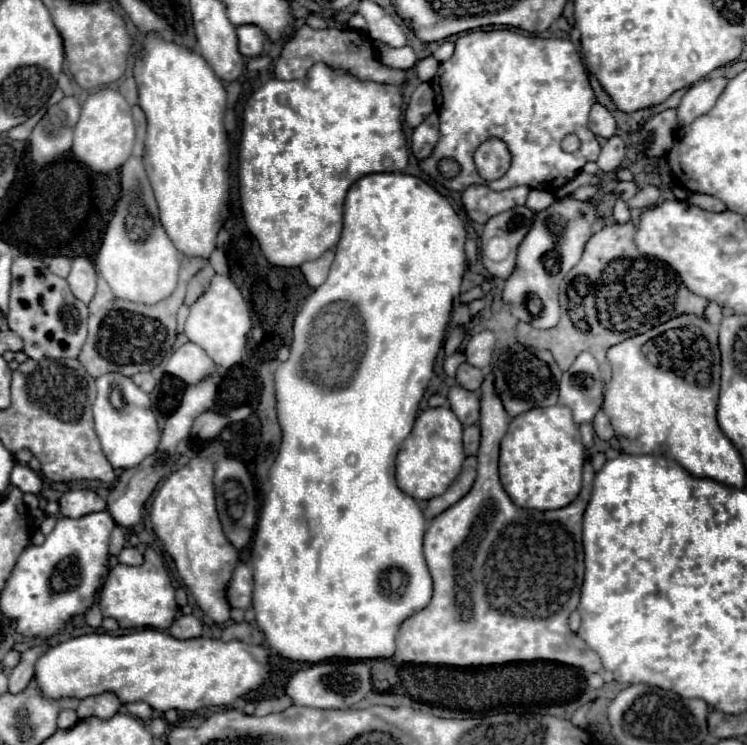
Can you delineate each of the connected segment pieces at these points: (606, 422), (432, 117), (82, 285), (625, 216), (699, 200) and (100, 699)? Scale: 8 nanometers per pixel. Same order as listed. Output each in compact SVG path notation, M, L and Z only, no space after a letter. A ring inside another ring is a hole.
M598 411L598 415L594 417L594 431L596 431L596 435L602 439L602 441L610 441L612 437L614 437L614 431L612 431L612 427L610 427L610 419L602 413L602 411Z
M430 113L420 125L418 129L414 129L412 133L412 153L418 157L418 159L426 159L434 145L438 141L438 113Z
M76 257L72 263L72 271L68 275L68 285L70 291L74 293L76 299L82 303L90 303L94 293L96 293L96 269L86 257Z
M618 198L614 205L614 223L624 225L624 223L628 223L628 221L630 221L630 211L628 211L626 203L624 203L621 198Z
M692 193L692 195L688 195L686 201L692 203L692 205L696 205L696 207L700 207L700 209L704 209L704 211L712 211L712 213L722 213L722 211L726 211L726 205L724 205L720 199L714 199L712 195Z
M106 693L106 695L94 695L94 697L86 697L80 701L76 713L78 719L90 719L90 717L98 717L98 719L110 719L112 715L116 715L120 711L120 703L116 699L116 695Z

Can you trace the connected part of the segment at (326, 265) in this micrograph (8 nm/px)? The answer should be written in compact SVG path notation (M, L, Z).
M326 251L320 259L308 261L308 263L304 263L304 265L300 267L302 273L304 273L304 277L306 277L306 281L308 281L308 285L310 285L312 289L320 287L320 285L326 281L332 261L334 261L334 251Z

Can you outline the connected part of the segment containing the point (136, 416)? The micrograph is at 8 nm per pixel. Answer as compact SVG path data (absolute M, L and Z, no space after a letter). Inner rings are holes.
M102 375L102 379L96 379L98 397L94 401L94 423L96 423L96 435L100 437L102 451L110 465L114 469L130 469L136 467L142 459L148 455L154 455L154 451L160 445L162 431L158 427L158 421L150 409L150 397L132 383L132 379L124 375ZM118 387L124 407L118 411L110 403L112 389Z

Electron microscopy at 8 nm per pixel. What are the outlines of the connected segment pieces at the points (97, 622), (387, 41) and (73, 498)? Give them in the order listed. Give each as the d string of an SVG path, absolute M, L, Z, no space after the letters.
M100 593L96 595L96 603L90 607L90 611L84 615L84 619L86 619L86 623L90 625L90 627L100 627L102 625L102 613L100 613L100 609L98 609L98 601L100 601Z
M360 1L362 17L368 23L368 33L374 41L380 41L388 47L404 47L406 45L406 35L398 27L398 23L376 3L372 1Z
M80 489L80 491L66 491L60 497L60 513L64 517L84 517L90 513L100 511L100 505L106 505L104 499L100 499L94 491L90 489Z

